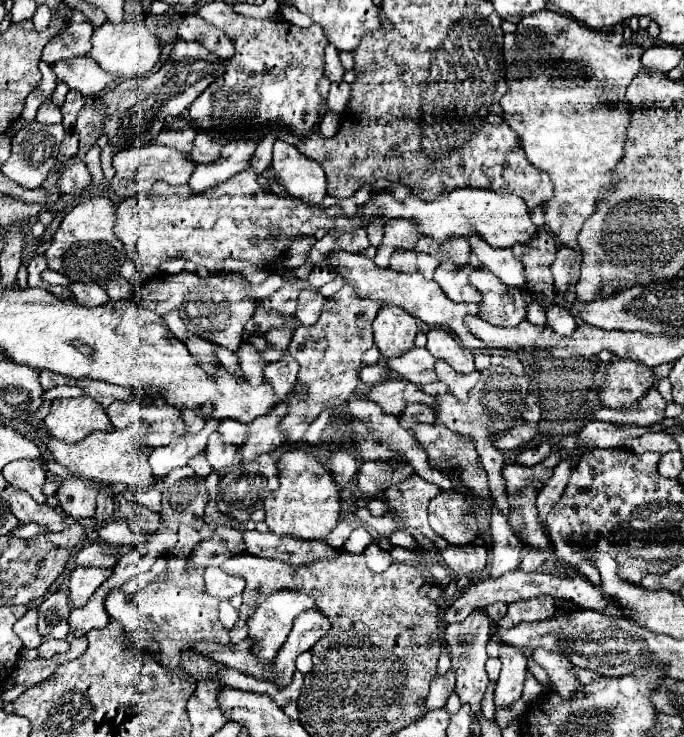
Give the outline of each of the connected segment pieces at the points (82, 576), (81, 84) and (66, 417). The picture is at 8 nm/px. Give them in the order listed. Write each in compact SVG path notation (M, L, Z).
M76 566L70 576L70 602L74 608L80 608L88 602L88 598L102 586L104 580L112 576L110 568L84 568Z
M90 56L60 60L60 64L52 64L52 70L56 72L58 82L66 82L84 96L94 96L118 80L118 74L102 70Z
M80 396L54 400L52 410L46 416L46 430L62 442L76 444L96 430L112 432L114 426L108 420L102 404L98 404L90 396Z

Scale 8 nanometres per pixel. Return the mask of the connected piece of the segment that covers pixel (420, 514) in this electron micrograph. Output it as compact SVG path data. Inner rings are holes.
M418 474L410 476L406 482L394 484L386 490L386 500L390 510L406 520L414 528L424 528L428 522L428 502L442 490L436 484L422 480Z

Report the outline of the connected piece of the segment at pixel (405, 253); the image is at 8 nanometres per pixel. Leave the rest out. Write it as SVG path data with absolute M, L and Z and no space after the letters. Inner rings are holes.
M396 250L392 254L390 260L390 268L396 272L416 272L418 264L416 264L416 254L410 250Z

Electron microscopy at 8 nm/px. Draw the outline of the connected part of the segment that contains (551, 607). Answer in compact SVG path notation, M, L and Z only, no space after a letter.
M550 596L522 600L508 606L506 616L498 622L500 628L514 628L520 622L542 622L556 614L556 602Z

